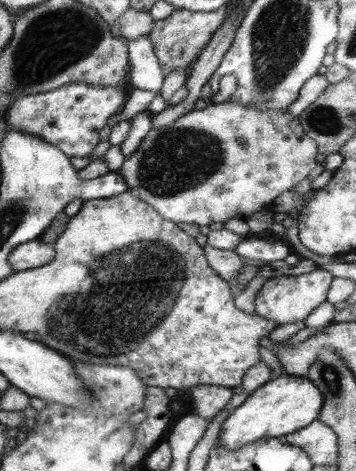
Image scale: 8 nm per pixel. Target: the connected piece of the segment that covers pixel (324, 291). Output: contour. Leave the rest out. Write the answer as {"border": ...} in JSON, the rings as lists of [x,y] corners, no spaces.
{"border":[[[317,269],[301,276],[273,276],[255,294],[256,314],[274,320],[278,326],[305,320],[313,310],[328,300],[334,277],[327,270]]]}

